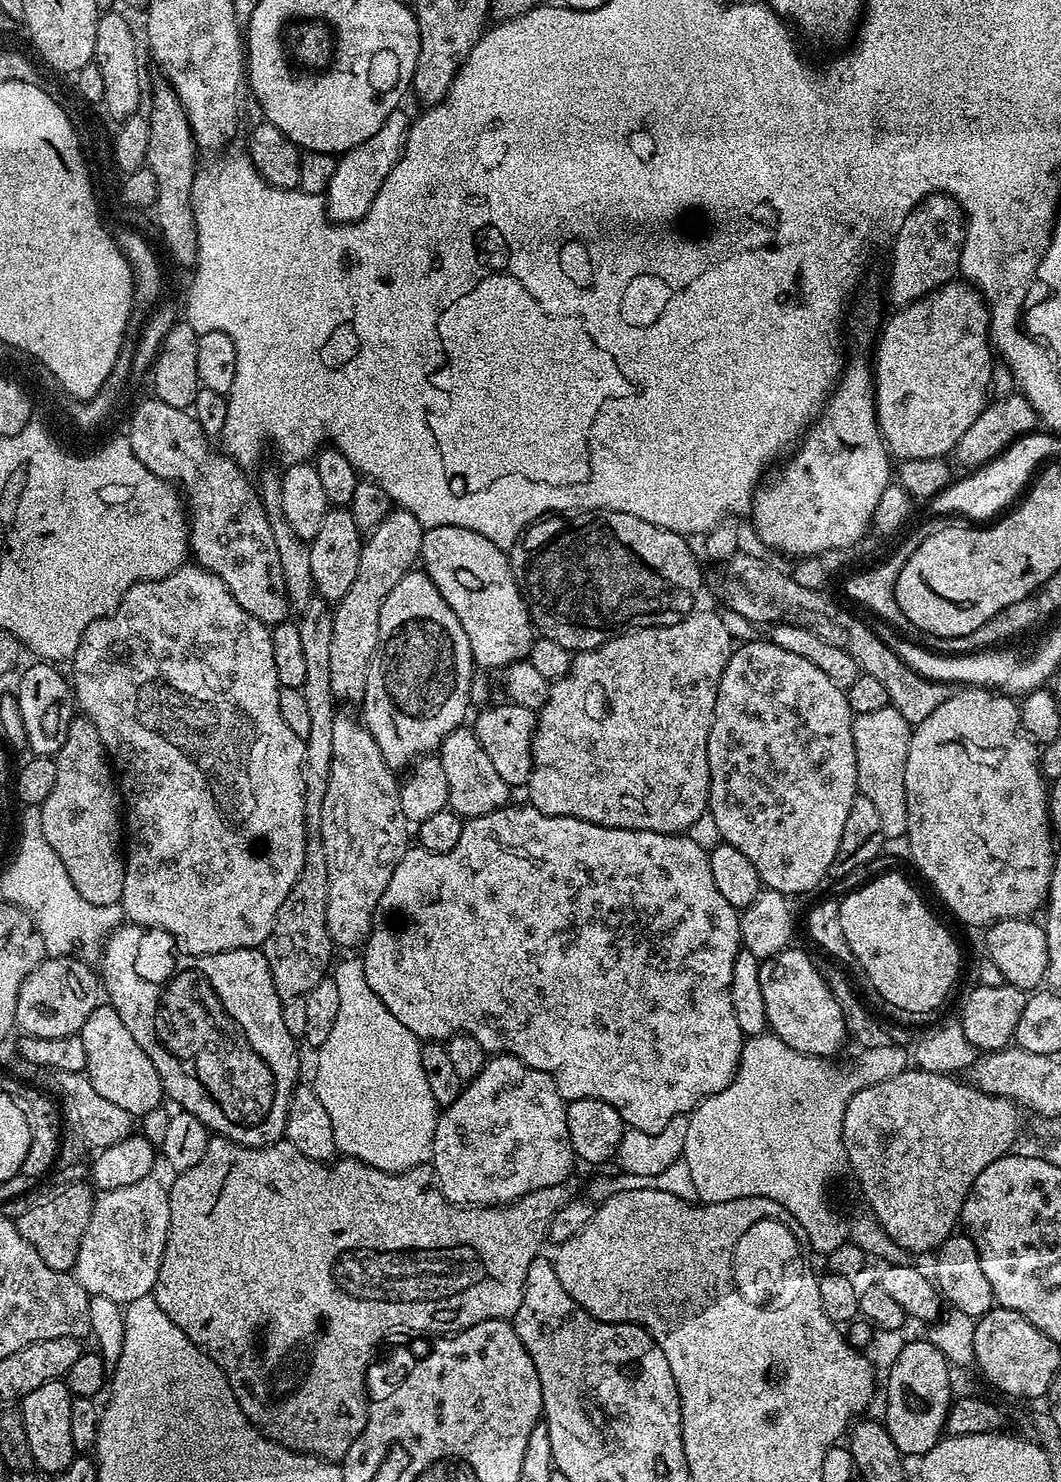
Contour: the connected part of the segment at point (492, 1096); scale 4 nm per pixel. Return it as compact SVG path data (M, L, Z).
M496 1054L488 1058L484 1064L484 1069L470 1082L461 1087L458 1098L454 1098L452 1104L447 1105L437 1115L436 1129L434 1130L434 1142L432 1143L432 1159L430 1167L436 1173L436 1187L444 1195L449 1204L458 1204L461 1206L499 1206L509 1204L512 1200L517 1200L520 1196L530 1194L534 1190L542 1190L546 1186L562 1184L573 1175L572 1160L574 1153L572 1143L570 1142L570 1130L566 1122L568 1109L566 1102L558 1094L558 1086L550 1074L542 1070L534 1070L530 1066L523 1064L516 1056L507 1054Z

